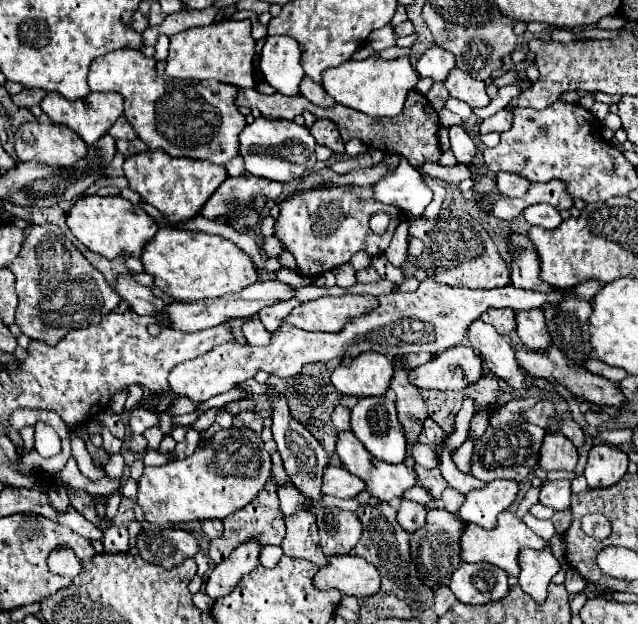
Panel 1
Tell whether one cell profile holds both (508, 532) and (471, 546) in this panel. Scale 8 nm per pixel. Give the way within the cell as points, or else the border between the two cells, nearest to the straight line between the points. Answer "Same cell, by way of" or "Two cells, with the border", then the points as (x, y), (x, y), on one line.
Same cell, by way of (490, 544)

